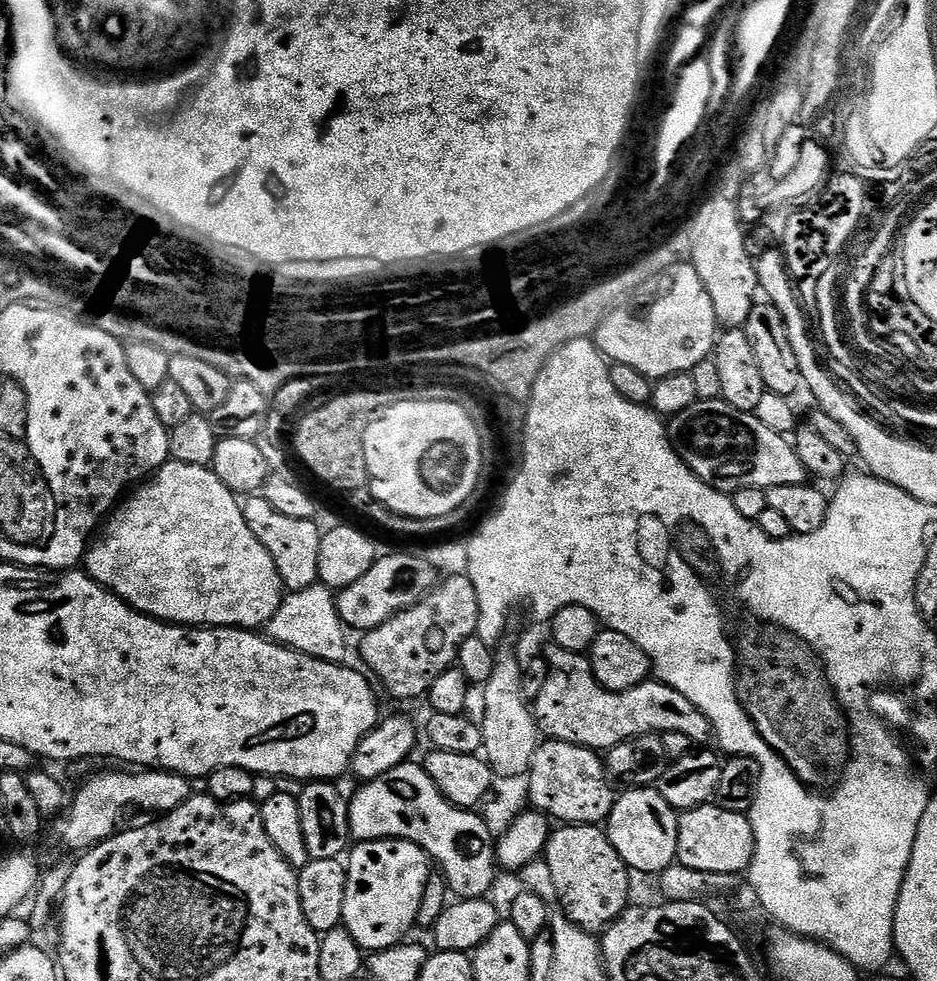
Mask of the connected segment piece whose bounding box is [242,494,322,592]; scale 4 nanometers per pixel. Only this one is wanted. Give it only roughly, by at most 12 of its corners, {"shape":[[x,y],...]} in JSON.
{"shape":[[262,494],[243,497],[246,526],[288,592],[320,578],[322,528]]}

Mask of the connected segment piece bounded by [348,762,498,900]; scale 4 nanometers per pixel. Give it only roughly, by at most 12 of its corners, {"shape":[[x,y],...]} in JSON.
{"shape":[[419,763],[363,781],[351,839],[409,840],[449,893],[489,895],[498,864],[479,811]]}

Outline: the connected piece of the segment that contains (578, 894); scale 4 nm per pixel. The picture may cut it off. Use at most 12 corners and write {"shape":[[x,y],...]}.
{"shape":[[565,824],[543,850],[555,903],[603,933],[633,873],[603,827]]}

